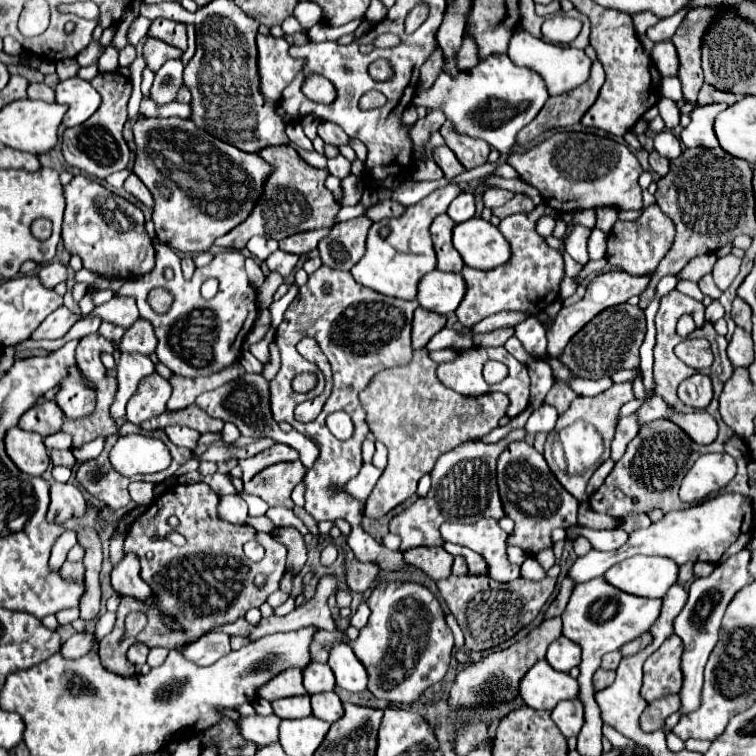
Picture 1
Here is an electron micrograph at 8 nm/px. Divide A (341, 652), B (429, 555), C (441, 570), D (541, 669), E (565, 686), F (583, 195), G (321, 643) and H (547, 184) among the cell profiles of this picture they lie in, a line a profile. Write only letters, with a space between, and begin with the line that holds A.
A
B C
D E
F H
G

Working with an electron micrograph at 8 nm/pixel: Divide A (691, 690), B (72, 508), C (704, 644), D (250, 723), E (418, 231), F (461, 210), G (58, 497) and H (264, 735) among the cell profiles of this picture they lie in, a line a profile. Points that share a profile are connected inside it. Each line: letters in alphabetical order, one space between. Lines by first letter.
A C
B G
D H
E
F

